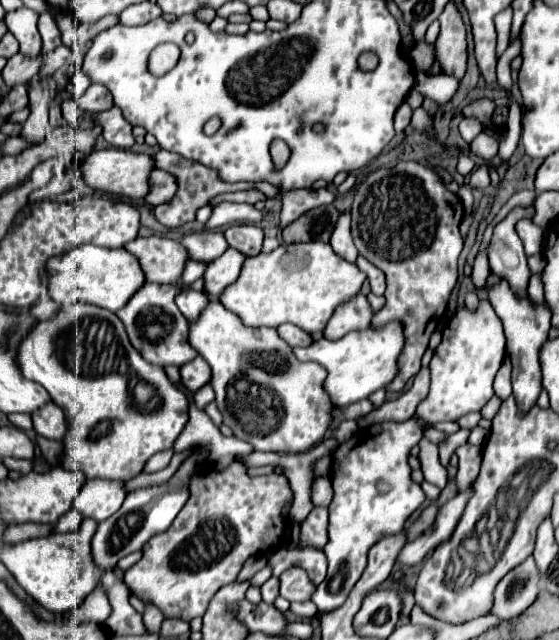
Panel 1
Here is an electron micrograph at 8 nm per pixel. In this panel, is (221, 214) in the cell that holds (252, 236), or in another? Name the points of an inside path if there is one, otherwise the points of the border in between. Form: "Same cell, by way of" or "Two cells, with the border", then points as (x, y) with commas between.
Two cells, with the border (223, 230), (225, 227), (230, 227), (235, 223), (257, 225), (262, 224)

